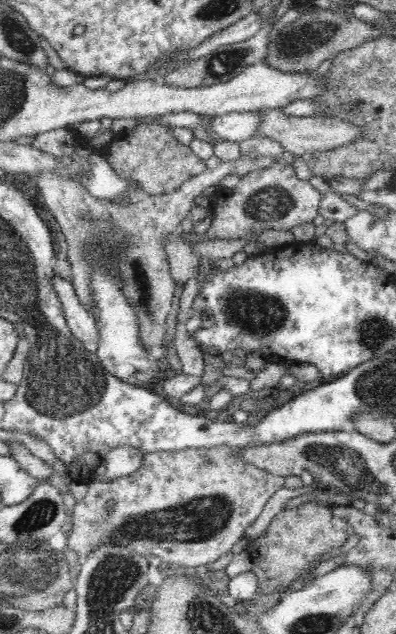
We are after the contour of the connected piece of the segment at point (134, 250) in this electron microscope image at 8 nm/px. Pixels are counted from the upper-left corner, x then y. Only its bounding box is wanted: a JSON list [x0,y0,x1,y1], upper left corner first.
[38,156,275,384]

